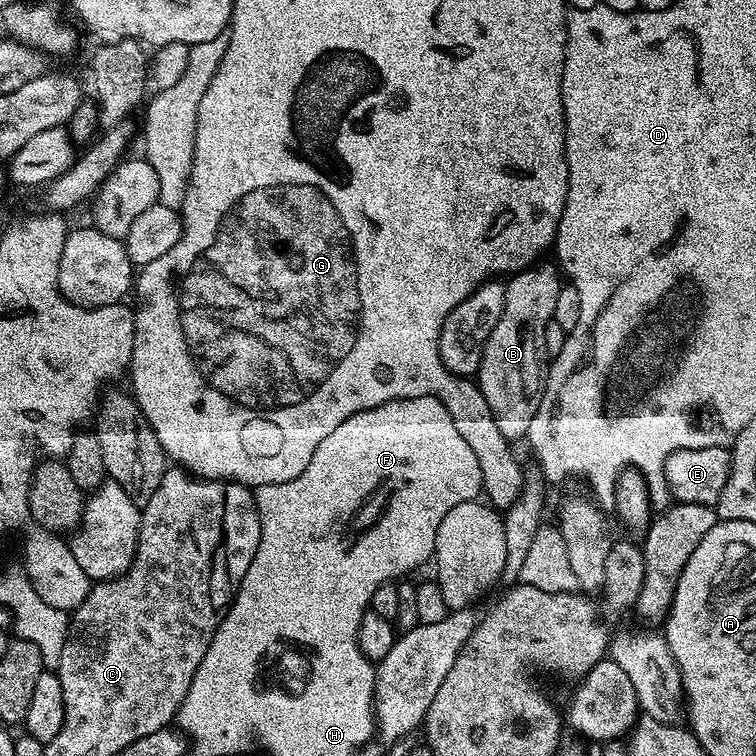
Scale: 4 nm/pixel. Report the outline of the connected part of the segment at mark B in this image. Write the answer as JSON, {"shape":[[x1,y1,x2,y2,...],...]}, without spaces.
{"shape":[[537,262,523,272,517,272,511,277,512,281,504,284,504,313,494,326,490,338,484,347,478,383,486,402,490,402,493,418,498,422,498,430,510,442,527,437,530,422,534,414,538,414,538,406,544,397,544,381,546,379,546,353,544,349,544,335,547,324,552,322,554,306,558,302,558,294,562,287,562,276,557,265]]}

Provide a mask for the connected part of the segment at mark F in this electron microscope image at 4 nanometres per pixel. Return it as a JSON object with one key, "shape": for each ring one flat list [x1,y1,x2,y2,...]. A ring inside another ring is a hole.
{"shape":[[432,396,391,400,346,418,342,426,337,426,327,438,318,442,318,450,314,450,306,470,302,470,298,478,255,488,260,515,258,550,194,674,194,682,190,682,190,690,186,690,186,698,178,713,179,727,191,737,208,736,208,732,204,732,208,724,260,724,260,732,255,739,262,738,272,744,272,708,368,708,368,696,376,699,376,664,365,658,356,639,358,626,374,598,374,590,383,584,399,581,404,578,399,576,422,567,427,560,429,563,434,556,434,538,438,538,438,526,442,526,442,518,446,518,454,506,477,499,481,492,478,458,474,450,470,450,462,434,458,434,458,426,450,418,446,406]]}

